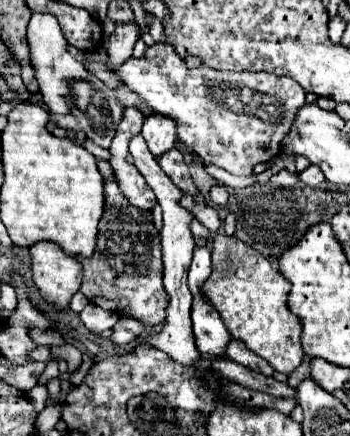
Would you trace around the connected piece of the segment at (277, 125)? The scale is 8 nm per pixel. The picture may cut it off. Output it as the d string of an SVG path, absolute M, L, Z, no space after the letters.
M155 44L141 58L129 58L115 74L157 114L175 120L179 142L197 154L203 164L215 164L235 176L251 176L255 164L279 156L295 110L305 104L305 90L298 90L295 81L290 87L287 76L219 72L207 66L187 68L169 44Z

